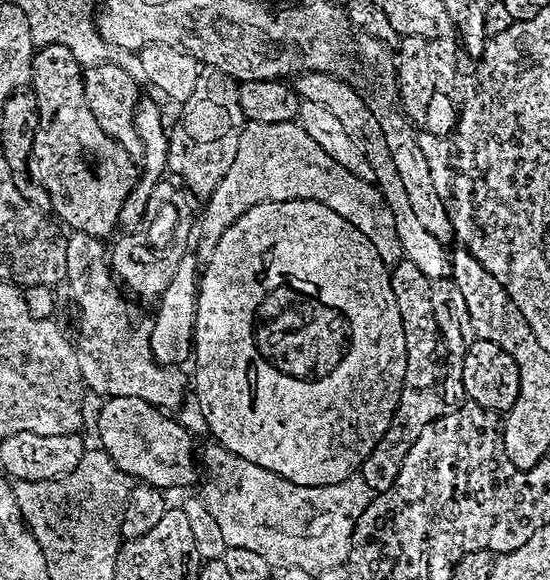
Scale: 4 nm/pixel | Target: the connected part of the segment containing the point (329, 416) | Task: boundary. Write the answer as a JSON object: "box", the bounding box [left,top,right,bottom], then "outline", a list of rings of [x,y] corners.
{"box":[193,198,407,486],"outline":[[[298,198],[297,200],[285,200],[284,202],[257,204],[253,208],[249,208],[249,212],[245,212],[245,216],[241,216],[241,220],[237,220],[237,224],[225,228],[225,236],[221,236],[221,244],[217,244],[213,256],[206,261],[205,267],[202,269],[199,279],[199,299],[197,300],[197,312],[195,313],[195,328],[193,331],[194,358],[196,366],[195,378],[199,381],[200,392],[203,393],[201,402],[205,407],[205,422],[207,418],[212,432],[215,433],[214,441],[218,445],[224,446],[231,454],[241,456],[269,472],[279,474],[293,484],[301,484],[302,486],[341,484],[341,480],[352,477],[358,471],[359,465],[365,460],[365,456],[369,456],[369,452],[373,452],[373,444],[377,444],[377,440],[381,440],[381,436],[385,436],[385,428],[389,428],[389,420],[393,420],[393,412],[399,399],[399,389],[403,387],[405,364],[407,363],[405,332],[401,324],[401,308],[397,308],[397,296],[393,296],[388,263],[381,260],[379,249],[376,248],[375,243],[370,238],[367,238],[352,222],[345,220],[336,210],[329,208],[324,202]]]}

